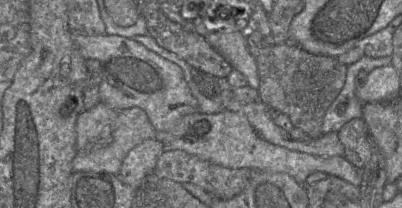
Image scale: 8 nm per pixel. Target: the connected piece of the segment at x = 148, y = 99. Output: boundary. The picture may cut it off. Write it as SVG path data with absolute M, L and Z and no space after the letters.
M73 33L72 38L90 74L90 85L98 87L100 101L112 109L121 111L139 107L147 113L157 131L169 130L181 117L198 111L198 102L192 95L181 68L132 38L107 33Z

